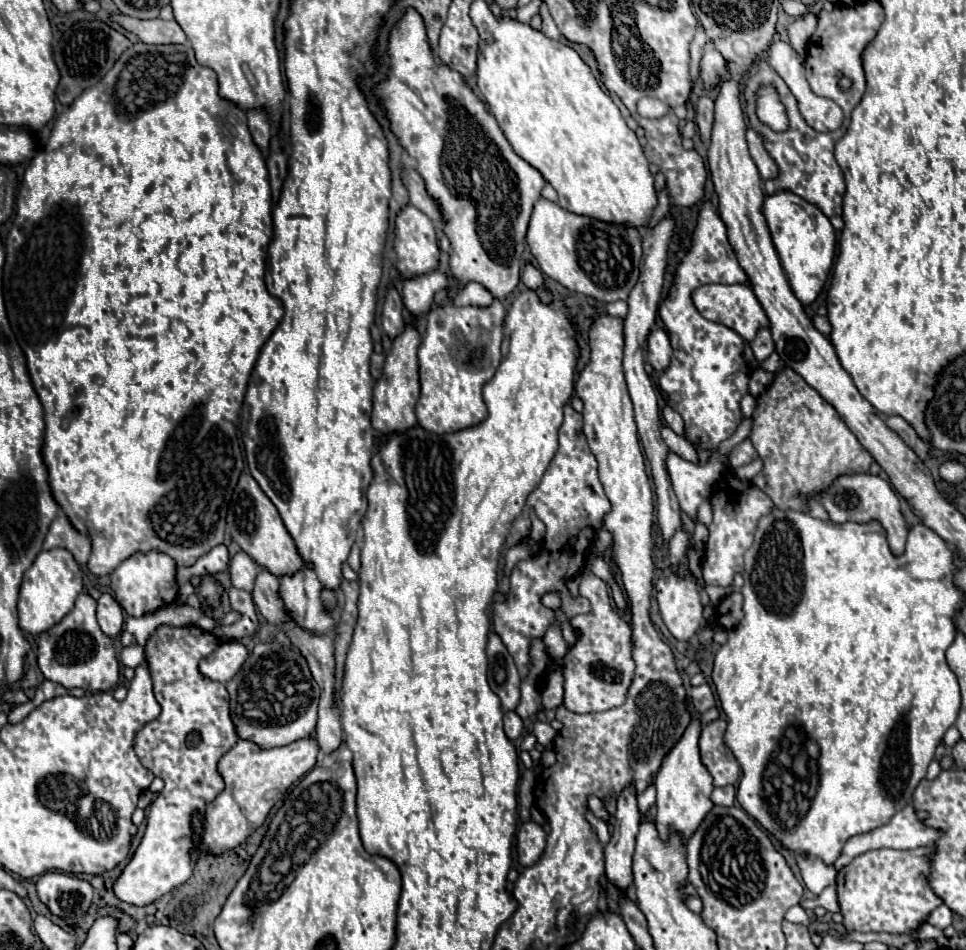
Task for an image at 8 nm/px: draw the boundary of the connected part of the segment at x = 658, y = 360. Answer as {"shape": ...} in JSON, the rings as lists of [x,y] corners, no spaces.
{"shape":[[[654,328],[648,336],[648,354],[646,354],[648,364],[662,372],[668,368],[670,360],[672,360],[672,348],[670,348],[670,338],[666,334],[666,330],[662,328]]]}

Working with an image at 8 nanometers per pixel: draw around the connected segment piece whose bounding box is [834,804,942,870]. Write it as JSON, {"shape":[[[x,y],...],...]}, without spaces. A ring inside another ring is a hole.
{"shape":[[[908,804],[904,810],[900,810],[888,824],[862,834],[854,836],[844,844],[842,856],[836,860],[834,868],[840,870],[850,860],[854,860],[858,854],[874,850],[874,848],[894,848],[894,850],[912,850],[918,846],[932,846],[942,836],[942,830],[930,828],[922,822],[918,822],[914,814],[914,806]]]}

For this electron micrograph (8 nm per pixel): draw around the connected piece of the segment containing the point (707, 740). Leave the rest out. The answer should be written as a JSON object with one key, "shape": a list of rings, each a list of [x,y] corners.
{"shape":[[[714,720],[700,732],[700,760],[714,778],[714,786],[736,786],[740,780],[740,764],[724,744],[726,720]]]}

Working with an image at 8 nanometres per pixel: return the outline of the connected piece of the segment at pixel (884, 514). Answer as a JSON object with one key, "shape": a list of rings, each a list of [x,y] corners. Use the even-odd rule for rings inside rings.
{"shape":[[[872,474],[840,476],[826,492],[822,492],[818,496],[818,502],[826,508],[826,512],[830,514],[830,520],[838,522],[838,524],[844,524],[844,522],[860,522],[860,524],[864,522],[866,524],[866,522],[878,520],[882,524],[882,528],[886,530],[886,538],[888,538],[888,544],[890,544],[890,550],[894,552],[894,556],[900,556],[904,552],[908,524],[902,514],[896,492],[880,476],[872,476]]]}

